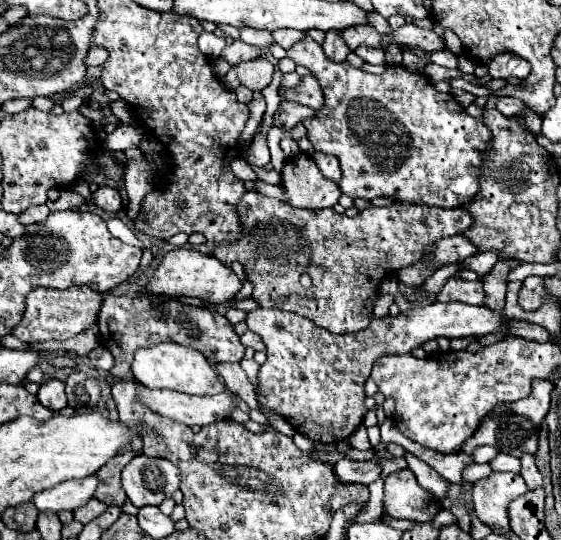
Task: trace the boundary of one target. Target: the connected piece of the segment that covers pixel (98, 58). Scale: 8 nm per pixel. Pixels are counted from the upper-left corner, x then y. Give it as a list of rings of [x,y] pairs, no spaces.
[[[91,47],[91,53],[87,55],[87,65],[103,65],[107,61],[107,49],[105,47]]]

